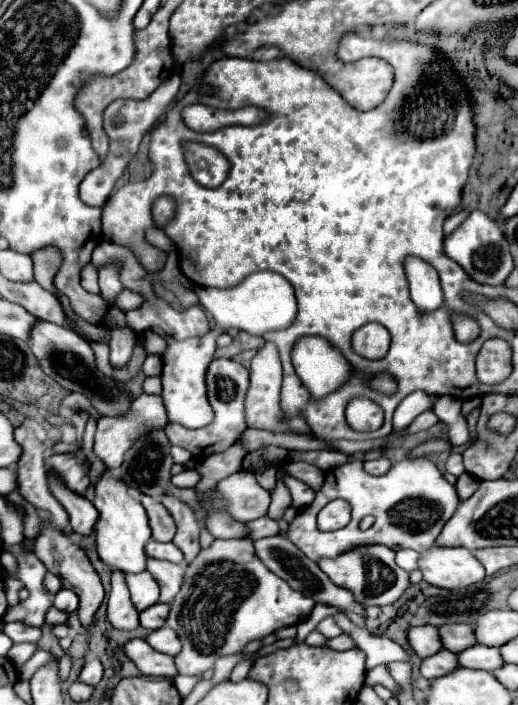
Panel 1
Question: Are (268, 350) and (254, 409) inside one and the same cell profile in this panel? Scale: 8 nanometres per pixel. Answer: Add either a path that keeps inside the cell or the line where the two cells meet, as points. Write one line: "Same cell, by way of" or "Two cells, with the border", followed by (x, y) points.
Same cell, by way of (272, 393)

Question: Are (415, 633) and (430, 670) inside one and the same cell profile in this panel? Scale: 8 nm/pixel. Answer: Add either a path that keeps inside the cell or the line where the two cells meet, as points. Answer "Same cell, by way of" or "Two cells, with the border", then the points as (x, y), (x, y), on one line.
Two cells, with the border (423, 659), (426, 659), (428, 656), (431, 655), (436, 655), (439, 651), (442, 651), (444, 648)

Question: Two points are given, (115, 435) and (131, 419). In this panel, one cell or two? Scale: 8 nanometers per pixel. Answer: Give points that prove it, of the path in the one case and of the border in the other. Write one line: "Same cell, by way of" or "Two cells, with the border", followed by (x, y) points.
Same cell, by way of (124, 427)

